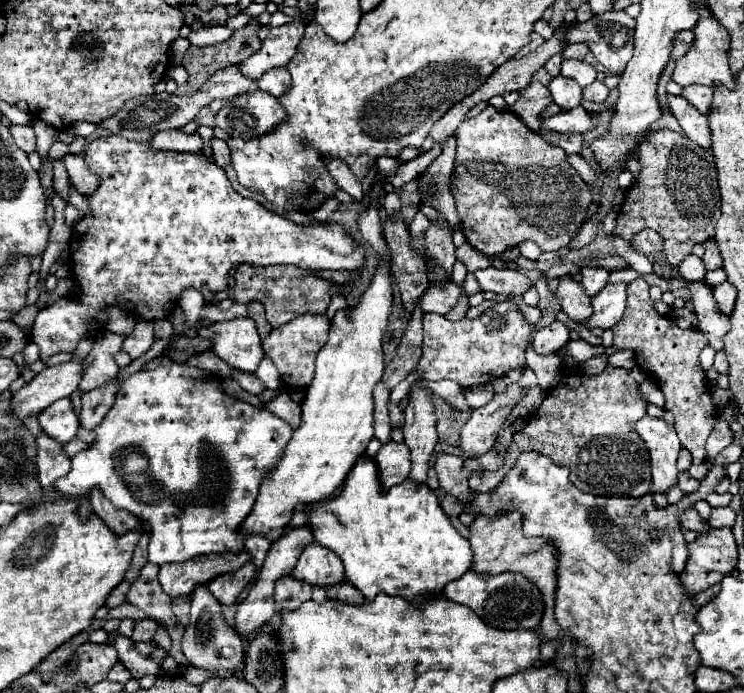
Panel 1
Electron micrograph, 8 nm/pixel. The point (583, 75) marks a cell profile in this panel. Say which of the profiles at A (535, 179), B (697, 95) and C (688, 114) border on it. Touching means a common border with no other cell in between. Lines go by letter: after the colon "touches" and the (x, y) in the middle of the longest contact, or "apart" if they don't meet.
A: apart
B: apart
C: apart

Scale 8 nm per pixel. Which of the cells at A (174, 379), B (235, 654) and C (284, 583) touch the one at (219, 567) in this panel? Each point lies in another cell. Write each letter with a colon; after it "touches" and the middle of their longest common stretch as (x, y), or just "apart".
A: touches (202, 555)
B: touches (195, 586)
C: apart

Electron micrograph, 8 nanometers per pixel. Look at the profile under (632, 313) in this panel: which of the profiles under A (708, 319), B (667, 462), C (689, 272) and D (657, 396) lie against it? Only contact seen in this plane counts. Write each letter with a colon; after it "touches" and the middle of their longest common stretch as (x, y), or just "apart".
A: touches (704, 334)
B: touches (677, 436)
C: apart
D: touches (659, 389)

